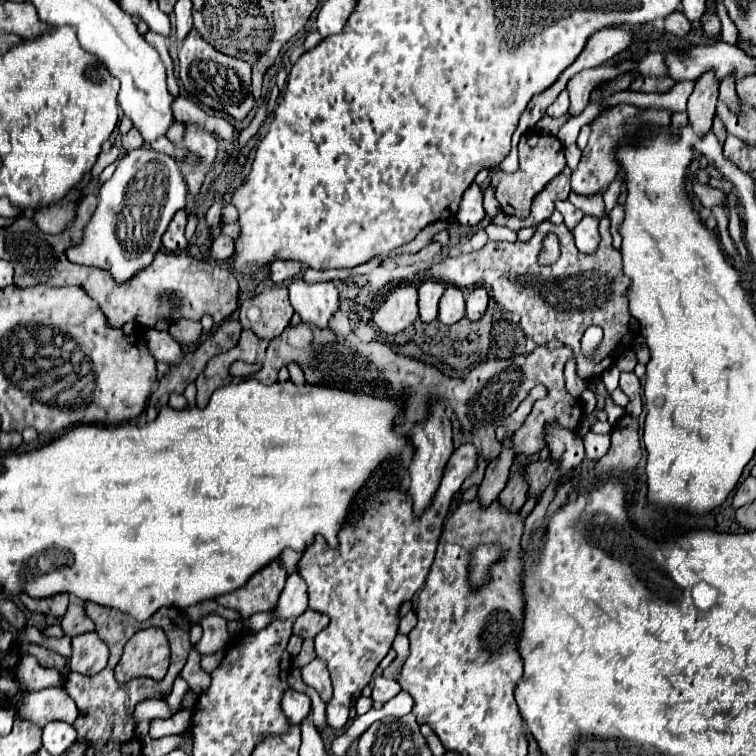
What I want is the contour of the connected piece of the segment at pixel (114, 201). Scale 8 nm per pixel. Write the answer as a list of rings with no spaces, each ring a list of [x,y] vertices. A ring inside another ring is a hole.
[[[146,147],[126,153],[124,157],[120,157],[112,179],[102,183],[100,193],[98,193],[98,209],[86,225],[82,243],[68,249],[68,259],[72,259],[74,263],[80,263],[80,265],[94,265],[94,267],[110,269],[110,273],[116,281],[128,279],[128,275],[134,275],[134,271],[140,271],[140,267],[144,267],[144,263],[152,261],[152,255],[160,249],[160,237],[166,231],[172,215],[186,205],[186,195],[188,195],[186,181],[182,177],[178,163],[170,155],[156,153],[154,149],[146,149]],[[134,183],[138,183],[138,185],[150,183],[150,215],[148,215],[148,233],[146,233],[146,235],[150,235],[150,243],[144,249],[126,249],[118,241],[118,235],[116,235],[118,215],[124,209],[128,191]]]

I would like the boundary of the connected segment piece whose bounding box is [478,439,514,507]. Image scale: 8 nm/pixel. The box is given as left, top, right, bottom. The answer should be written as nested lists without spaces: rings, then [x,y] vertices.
[[[504,439],[502,453],[496,457],[496,461],[492,461],[486,467],[486,475],[484,475],[484,479],[482,479],[480,487],[478,487],[478,501],[484,507],[490,507],[498,499],[502,489],[506,487],[512,461],[514,461],[514,451],[510,447],[510,439]]]

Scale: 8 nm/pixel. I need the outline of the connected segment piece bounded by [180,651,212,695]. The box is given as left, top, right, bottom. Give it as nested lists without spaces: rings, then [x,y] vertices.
[[[196,651],[190,653],[190,657],[188,657],[188,661],[186,661],[180,675],[186,679],[186,683],[190,685],[190,689],[192,689],[194,693],[198,693],[198,695],[204,693],[204,691],[208,689],[210,681],[212,681],[210,673],[206,673],[206,671],[200,667],[200,655],[196,655]]]

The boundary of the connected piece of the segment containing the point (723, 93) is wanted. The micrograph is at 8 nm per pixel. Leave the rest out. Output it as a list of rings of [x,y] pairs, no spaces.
[[[724,79],[720,83],[720,101],[728,105],[730,111],[740,111],[740,97],[734,87],[734,79]]]

